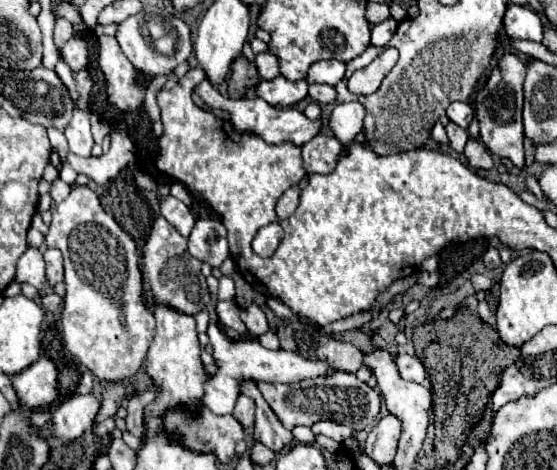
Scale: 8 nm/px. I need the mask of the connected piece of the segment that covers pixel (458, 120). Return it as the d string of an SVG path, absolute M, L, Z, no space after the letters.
M452 102L452 104L448 106L446 114L448 114L448 118L450 118L454 124L462 126L464 130L468 130L468 126L470 126L470 122L472 122L472 118L474 118L474 110L472 110L470 104L466 104L466 102Z

